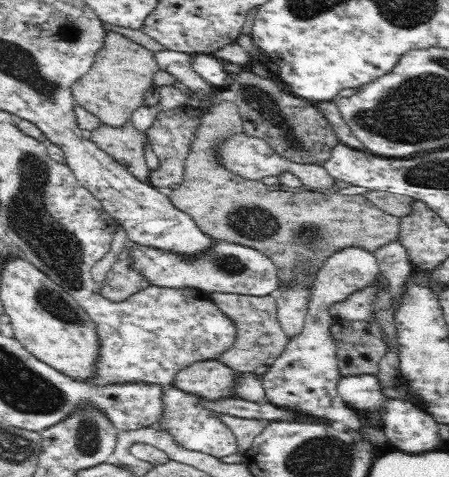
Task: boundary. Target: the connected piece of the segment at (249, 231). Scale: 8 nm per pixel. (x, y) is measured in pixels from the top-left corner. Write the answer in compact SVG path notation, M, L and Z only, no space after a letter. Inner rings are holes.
M222 101L209 108L202 116L198 132L194 134L194 142L185 162L183 182L178 184L176 190L166 191L174 207L192 216L206 235L215 241L245 245L266 253L278 267L281 284L291 284L292 281L298 280L300 274L305 274L307 280L312 280L327 258L346 248L358 248L374 254L380 248L399 241L402 219L381 210L365 194L342 194L341 191L350 188L350 184L335 180L334 188L319 192L304 185L300 188L284 188L281 185L268 187L261 182L250 182L242 176L226 172L222 162L219 162L216 149L228 136L244 131L242 116L234 101Z

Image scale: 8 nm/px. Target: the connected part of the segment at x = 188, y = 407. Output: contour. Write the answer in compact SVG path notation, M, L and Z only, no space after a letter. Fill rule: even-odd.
M172 387L161 394L161 401L164 404L164 416L158 420L154 427L157 431L157 426L160 425L160 428L169 436L176 439L178 447L211 454L218 458L230 456L237 452L238 445L236 445L234 433L221 419L222 414L202 405L197 396L186 394L186 392Z

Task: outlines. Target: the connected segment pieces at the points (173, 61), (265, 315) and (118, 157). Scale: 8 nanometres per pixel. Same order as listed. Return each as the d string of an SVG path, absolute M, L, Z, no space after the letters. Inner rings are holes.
M166 49L162 52L154 52L154 59L158 60L160 70L174 74L182 84L190 86L192 90L198 90L198 92L212 90L210 83L193 71L192 55Z
M213 292L210 298L223 315L228 315L234 321L236 328L234 344L218 360L240 372L254 372L259 375L268 372L289 341L278 320L276 294L252 296Z
M131 122L120 128L102 124L94 132L87 132L86 136L114 160L123 164L126 171L138 180L147 182L150 170L144 160L142 146L148 138L144 132L138 132Z

